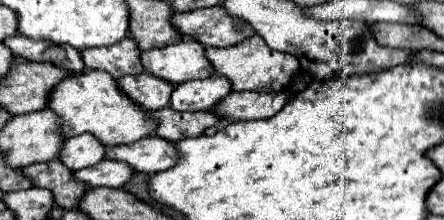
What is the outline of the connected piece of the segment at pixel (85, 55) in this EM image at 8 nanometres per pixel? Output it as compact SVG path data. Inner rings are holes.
M124 38L122 42L116 42L112 46L100 46L100 48L88 48L82 52L82 60L86 68L92 70L104 70L114 80L126 76L126 74L140 74L144 72L140 64L140 50L132 38Z

